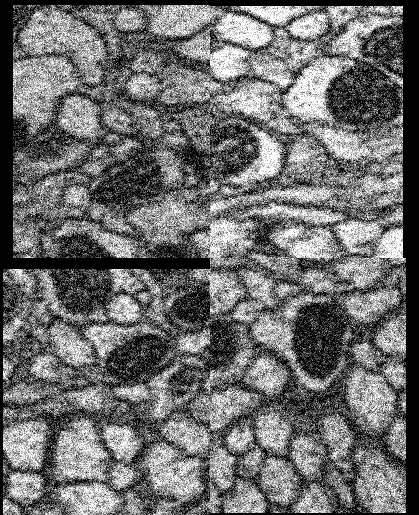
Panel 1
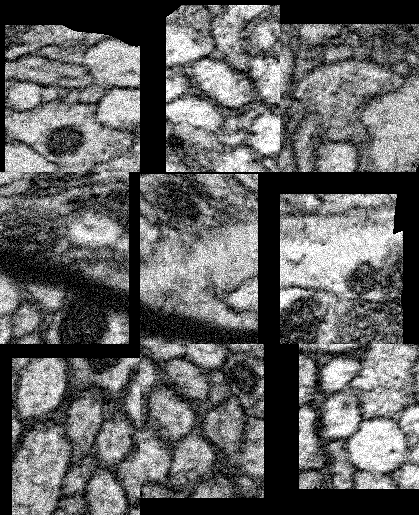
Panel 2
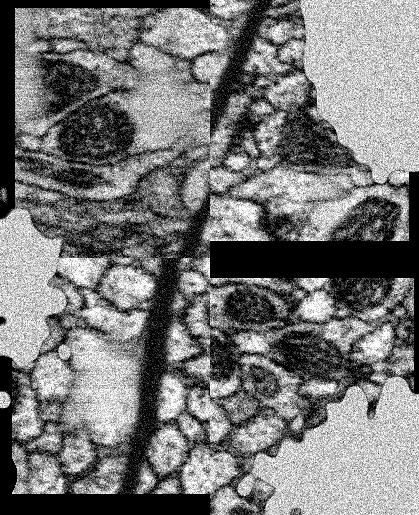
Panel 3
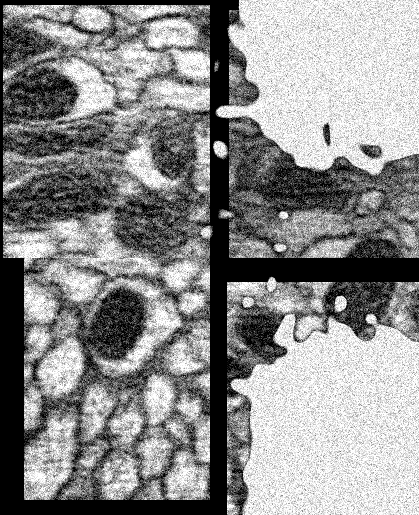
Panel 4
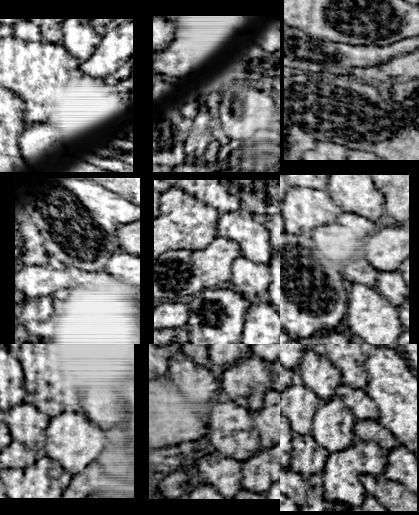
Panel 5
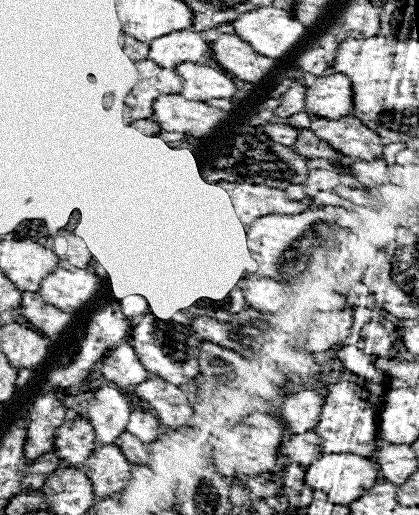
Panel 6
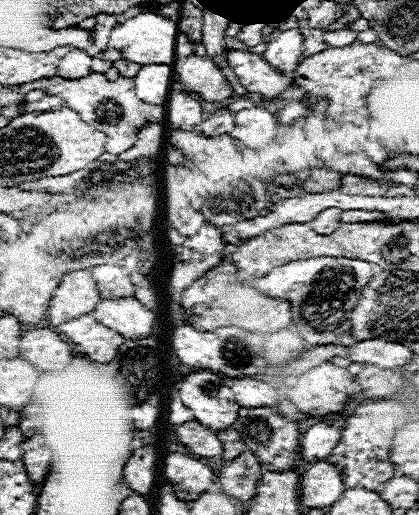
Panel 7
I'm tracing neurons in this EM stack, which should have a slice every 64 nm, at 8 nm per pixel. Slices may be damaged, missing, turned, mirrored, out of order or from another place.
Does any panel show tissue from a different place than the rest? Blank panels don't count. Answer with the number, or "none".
none

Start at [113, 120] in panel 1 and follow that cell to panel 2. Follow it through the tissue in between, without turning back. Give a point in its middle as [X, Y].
[286, 161]

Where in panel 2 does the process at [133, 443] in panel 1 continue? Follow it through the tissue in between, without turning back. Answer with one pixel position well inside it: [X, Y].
[341, 371]

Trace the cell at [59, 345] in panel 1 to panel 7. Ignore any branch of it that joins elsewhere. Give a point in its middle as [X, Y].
[322, 391]

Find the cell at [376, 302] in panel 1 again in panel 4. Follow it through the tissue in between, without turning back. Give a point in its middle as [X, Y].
[79, 287]

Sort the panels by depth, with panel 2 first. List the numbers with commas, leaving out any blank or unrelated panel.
2, 7, 5, 4, 6, 3, 1

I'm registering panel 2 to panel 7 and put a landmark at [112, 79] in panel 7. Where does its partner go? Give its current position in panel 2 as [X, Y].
[69, 108]

